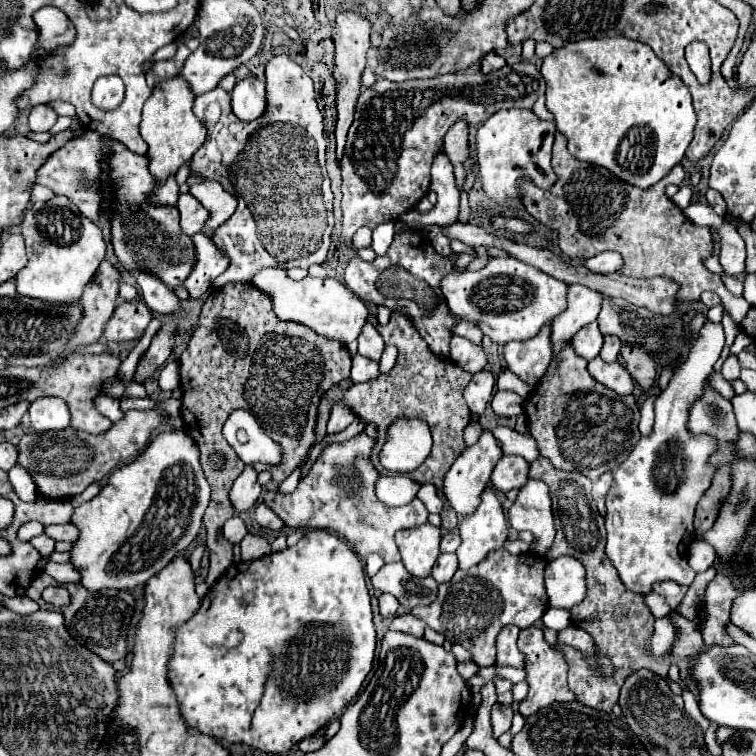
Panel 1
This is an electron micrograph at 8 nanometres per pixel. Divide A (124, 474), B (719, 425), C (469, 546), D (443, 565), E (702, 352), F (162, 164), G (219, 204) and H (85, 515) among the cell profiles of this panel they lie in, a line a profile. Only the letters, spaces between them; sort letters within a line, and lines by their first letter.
A H
B
C
D
E
F
G

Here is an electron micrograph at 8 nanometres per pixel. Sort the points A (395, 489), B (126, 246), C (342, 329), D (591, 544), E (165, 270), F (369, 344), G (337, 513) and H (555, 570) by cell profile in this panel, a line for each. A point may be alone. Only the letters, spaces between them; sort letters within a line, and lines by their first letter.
A
B E
C
D
F
G
H

